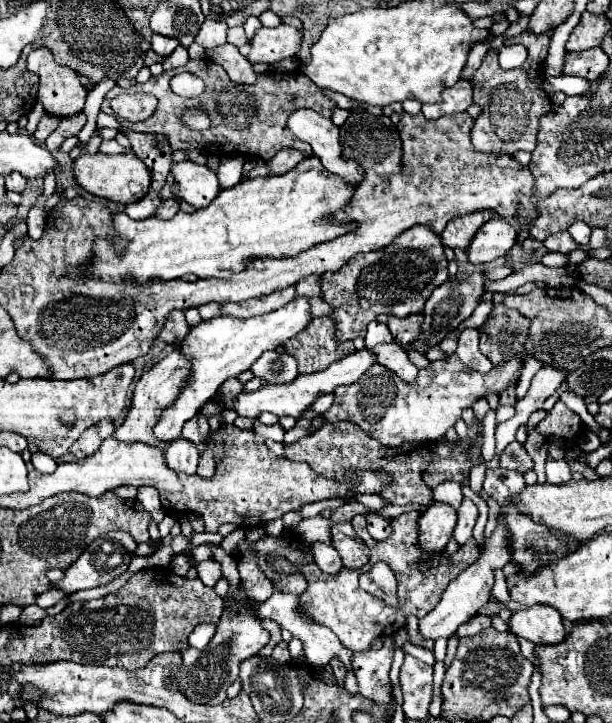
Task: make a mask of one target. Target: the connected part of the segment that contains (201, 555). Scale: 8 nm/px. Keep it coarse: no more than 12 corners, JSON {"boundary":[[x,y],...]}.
{"boundary":[[204,543],[192,550],[196,564],[213,559],[211,543]]}

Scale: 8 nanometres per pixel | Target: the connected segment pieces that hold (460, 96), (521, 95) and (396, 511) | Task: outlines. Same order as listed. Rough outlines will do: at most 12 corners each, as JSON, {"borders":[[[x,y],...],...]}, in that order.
{"borders":[[[458,80],[442,92],[440,104],[422,104],[428,120],[466,112],[472,84]],[[522,32],[522,66],[490,48],[476,70],[472,144],[532,152],[550,112],[542,62],[550,34]],[[394,506],[380,510],[386,518],[396,518],[404,512],[424,512],[426,506]]]}

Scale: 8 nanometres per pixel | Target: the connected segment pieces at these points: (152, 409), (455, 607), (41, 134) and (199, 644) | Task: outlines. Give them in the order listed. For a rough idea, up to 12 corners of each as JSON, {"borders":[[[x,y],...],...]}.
{"borders":[[[174,350],[138,380],[118,442],[166,452],[152,428],[174,402],[190,362]],[[506,526],[420,618],[426,640],[450,638],[490,600],[510,560]],[[44,114],[34,138],[44,140],[56,130],[60,118]],[[198,624],[190,646],[202,650],[216,634],[218,624]]]}

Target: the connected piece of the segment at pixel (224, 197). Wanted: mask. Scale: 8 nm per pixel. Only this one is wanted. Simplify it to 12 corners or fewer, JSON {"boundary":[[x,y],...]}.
{"boundary":[[316,156],[98,238],[94,278],[226,278],[354,230]]}

